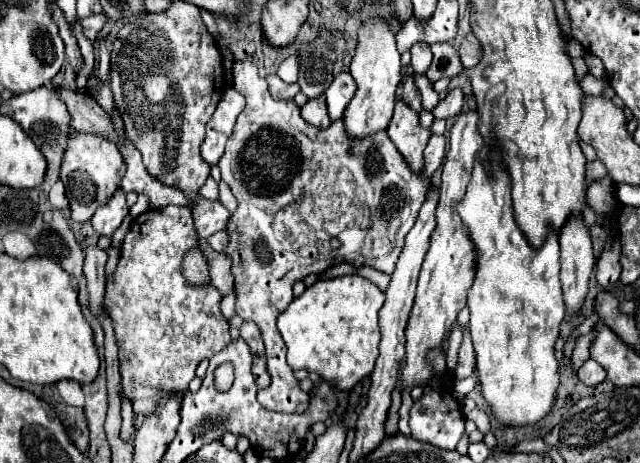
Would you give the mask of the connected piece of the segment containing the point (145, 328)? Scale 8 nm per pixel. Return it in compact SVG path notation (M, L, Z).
M167 206L159 210L147 210L133 220L131 230L121 246L121 260L117 264L117 270L113 276L107 276L105 308L111 316L119 346L123 396L131 400L137 416L151 416L161 398L173 396L177 392L185 394L189 382L195 378L197 364L203 358L211 358L231 342L229 322L219 312L223 294L213 284L191 286L183 276L183 256L191 248L197 248L197 244L199 236L193 226L191 208Z

